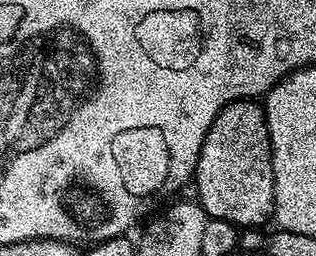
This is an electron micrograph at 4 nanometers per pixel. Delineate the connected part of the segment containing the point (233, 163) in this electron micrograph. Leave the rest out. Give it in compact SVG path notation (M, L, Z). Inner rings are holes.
M243 100L233 102L225 106L216 116L216 120L212 120L212 128L208 128L208 136L204 136L204 144L200 148L200 156L198 157L198 166L194 169L193 185L198 185L197 201L203 210L206 211L210 218L218 218L220 221L228 221L237 228L245 228L248 226L262 226L265 218L269 219L274 213L274 165L270 159L270 133L268 132L268 124L266 123L265 109L257 101Z

